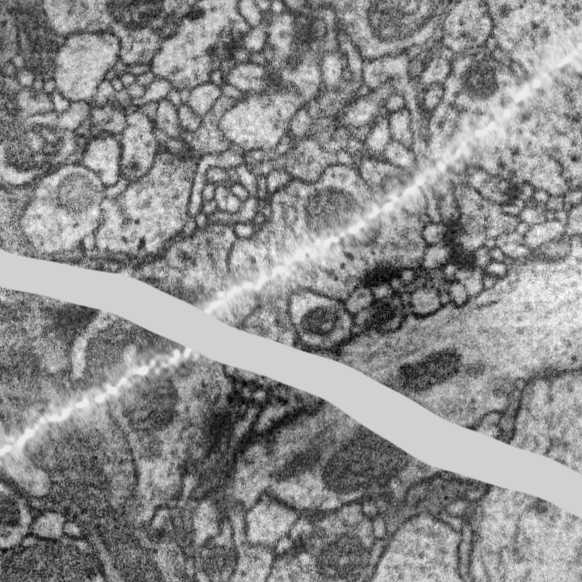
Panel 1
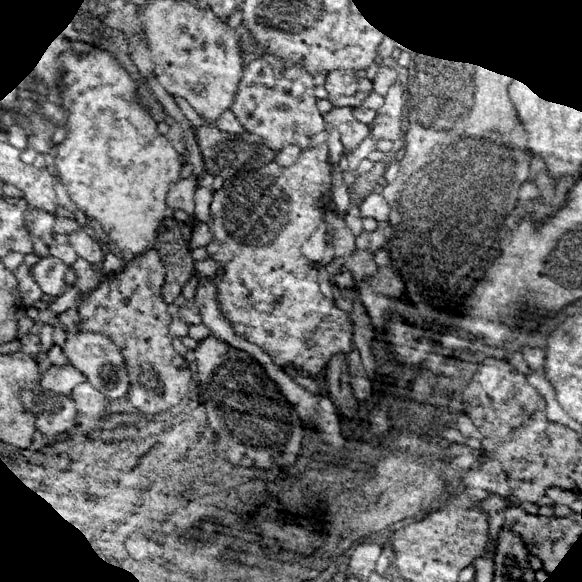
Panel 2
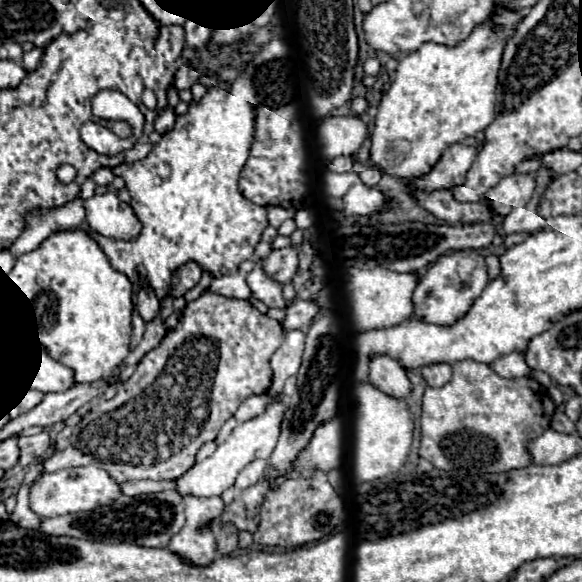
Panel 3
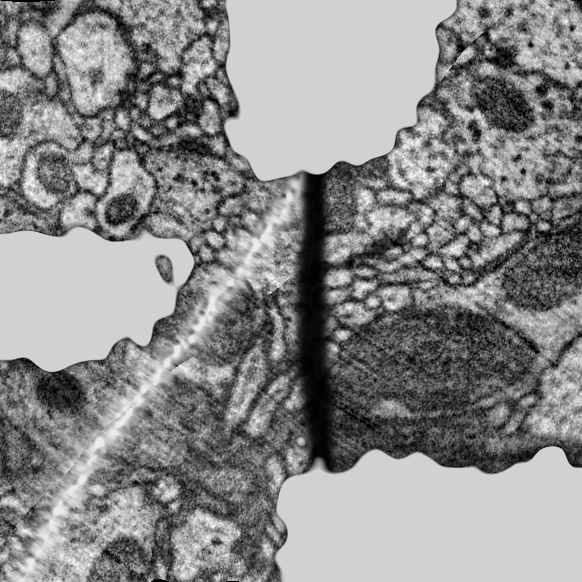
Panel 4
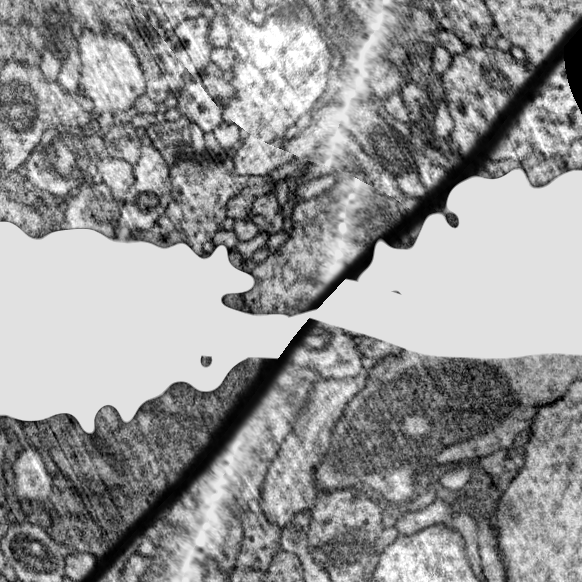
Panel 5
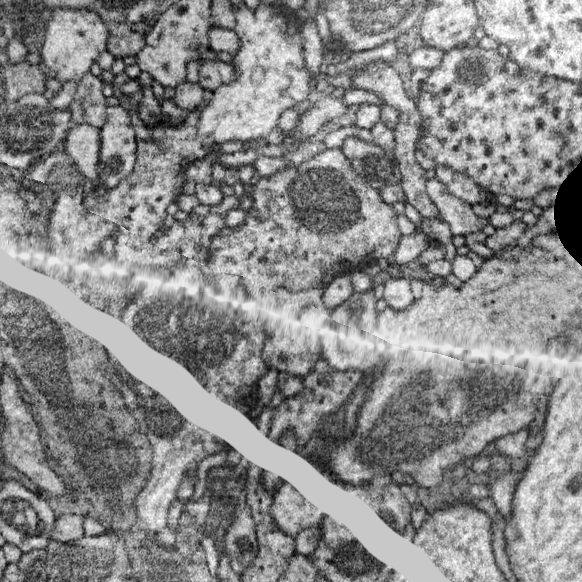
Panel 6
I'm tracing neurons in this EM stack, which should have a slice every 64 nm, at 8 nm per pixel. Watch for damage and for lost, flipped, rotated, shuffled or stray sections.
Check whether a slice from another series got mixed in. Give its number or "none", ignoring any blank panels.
3

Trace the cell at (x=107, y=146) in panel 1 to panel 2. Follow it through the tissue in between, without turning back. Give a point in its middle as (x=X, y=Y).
(x=64, y=380)

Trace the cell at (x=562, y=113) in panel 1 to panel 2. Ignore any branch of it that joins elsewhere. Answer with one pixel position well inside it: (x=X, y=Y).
(x=327, y=10)

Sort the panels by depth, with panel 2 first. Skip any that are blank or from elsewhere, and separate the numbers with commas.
2, 4, 5, 6, 1

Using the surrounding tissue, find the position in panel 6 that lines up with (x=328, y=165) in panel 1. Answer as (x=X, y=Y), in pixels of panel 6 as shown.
(x=315, y=150)

